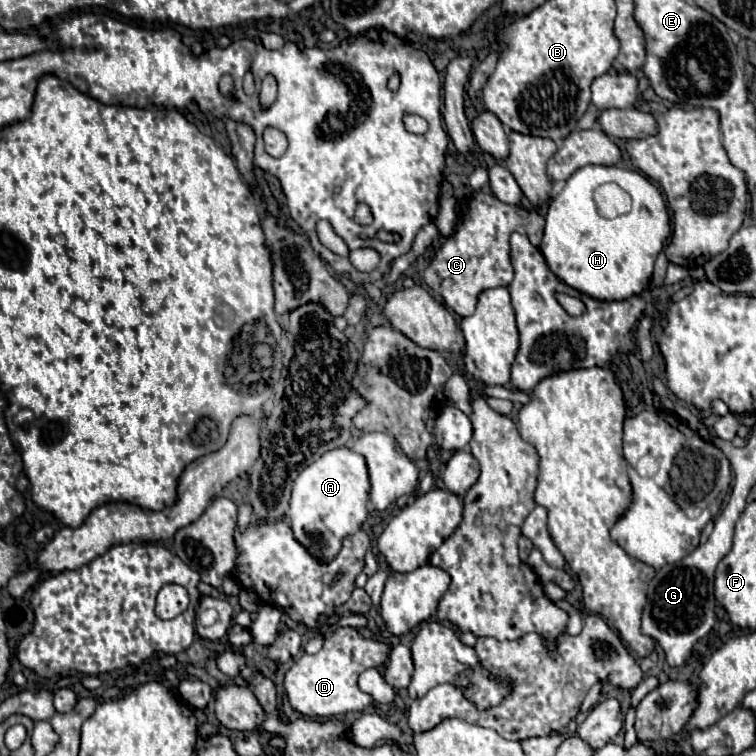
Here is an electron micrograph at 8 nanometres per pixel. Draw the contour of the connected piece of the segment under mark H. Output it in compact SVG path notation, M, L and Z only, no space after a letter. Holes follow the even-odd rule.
M587 165L577 169L563 191L551 199L545 215L543 241L539 245L551 271L569 287L601 301L619 301L639 295L651 279L655 257L671 233L665 201L655 185L641 173L623 167ZM615 181L633 199L633 209L615 219L605 219L593 203L593 189Z

